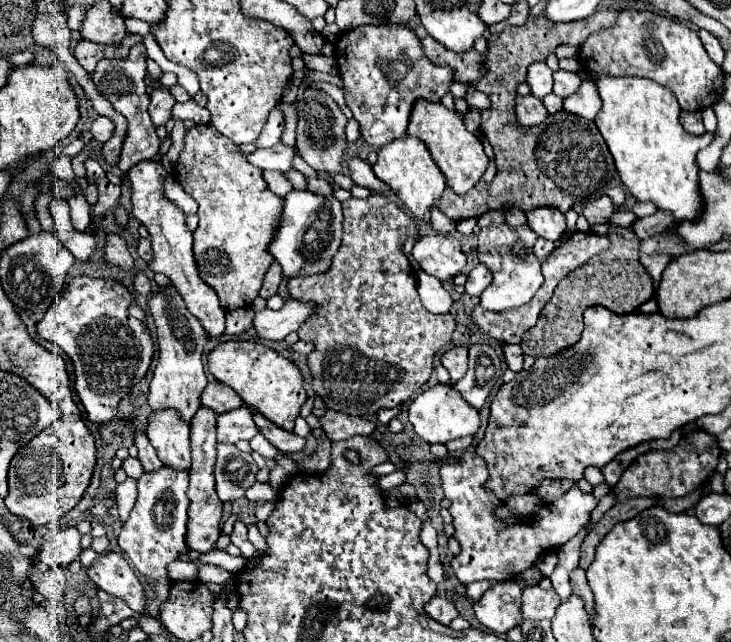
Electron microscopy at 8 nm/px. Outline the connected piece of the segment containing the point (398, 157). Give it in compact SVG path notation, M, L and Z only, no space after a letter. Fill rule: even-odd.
M403 136L401 140L393 140L391 144L383 146L379 150L379 158L373 166L373 172L381 182L385 182L397 194L397 198L411 210L411 214L423 222L429 222L431 208L441 198L447 186L445 176L433 162L427 146L419 138L411 136Z

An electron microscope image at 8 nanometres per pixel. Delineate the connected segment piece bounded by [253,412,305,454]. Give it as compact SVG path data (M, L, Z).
M253 412L255 424L259 428L259 432L283 454L293 454L293 452L303 452L305 448L305 438L295 436L293 432L287 432L279 426L275 426L273 422L269 422L265 416L261 416L259 412Z

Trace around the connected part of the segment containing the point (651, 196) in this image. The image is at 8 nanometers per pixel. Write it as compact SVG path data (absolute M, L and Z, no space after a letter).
M599 76L595 78L595 84L599 88L599 96L603 100L603 108L595 118L595 124L605 138L609 152L613 154L615 168L619 172L621 182L625 184L627 192L637 200L637 202L653 202L657 210L671 212L675 224L683 220L699 220L703 214L703 196L699 190L699 166L695 164L695 156L701 148L709 146L713 141L714 133L701 136L693 136L683 130L679 124L679 104L677 98L669 88L663 88L661 84L655 84L647 78L613 78L613 76Z

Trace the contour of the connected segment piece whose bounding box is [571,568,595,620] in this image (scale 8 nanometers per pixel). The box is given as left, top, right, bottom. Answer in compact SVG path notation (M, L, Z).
M577 568L577 570L571 572L571 586L573 586L573 592L579 594L585 600L585 608L591 614L591 620L593 620L593 616L595 616L595 610L593 610L593 594L591 594L591 588L587 584L585 570L583 568Z

